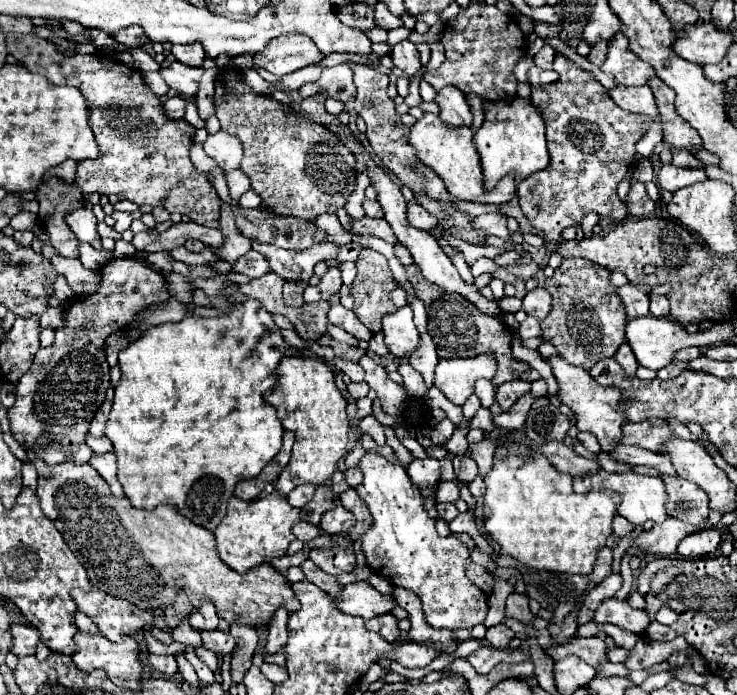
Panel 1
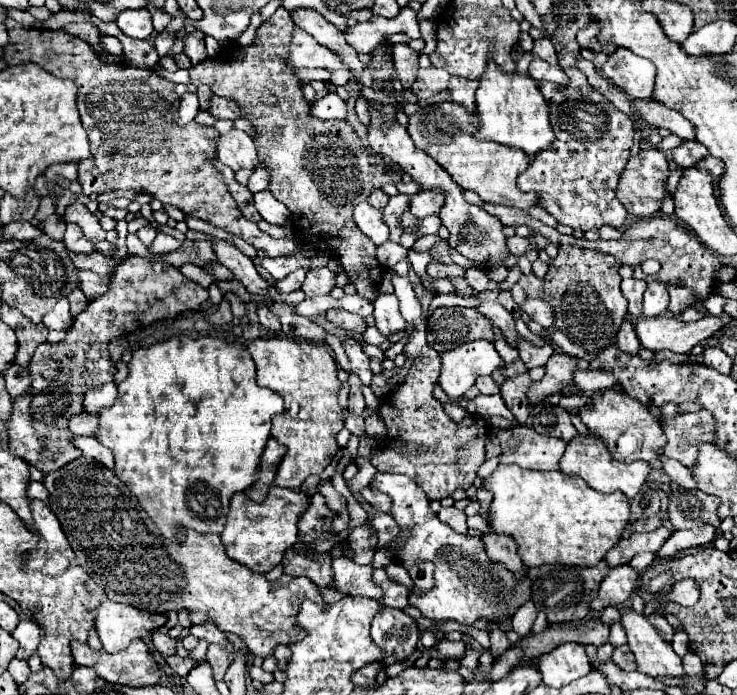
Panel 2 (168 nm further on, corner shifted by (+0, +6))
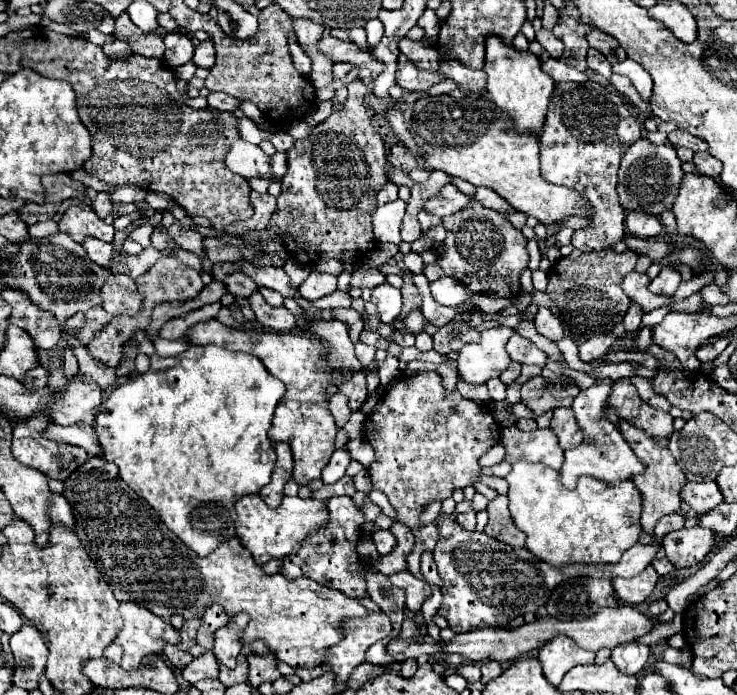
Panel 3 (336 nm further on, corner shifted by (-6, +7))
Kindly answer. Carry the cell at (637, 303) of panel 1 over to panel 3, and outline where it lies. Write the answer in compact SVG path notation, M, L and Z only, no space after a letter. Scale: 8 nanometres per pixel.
M638 271L628 273L628 275L624 277L624 281L622 281L624 293L626 293L632 301L640 303L640 307L642 307L646 313L652 311L652 309L658 309L658 307L664 307L664 305L672 303L672 297L658 297L658 295L650 293L650 291L648 291L648 285L650 285L650 277L648 277L646 273L638 273Z

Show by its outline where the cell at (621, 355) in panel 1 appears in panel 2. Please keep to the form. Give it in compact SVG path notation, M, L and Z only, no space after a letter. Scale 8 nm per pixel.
M628 318L620 326L620 332L616 336L616 344L626 354L638 354L638 350L640 350L640 342L638 342L634 326L632 326L632 322Z

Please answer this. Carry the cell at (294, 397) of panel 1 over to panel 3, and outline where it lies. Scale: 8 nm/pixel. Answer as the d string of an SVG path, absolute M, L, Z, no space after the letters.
M210 319L204 323L192 325L184 341L192 345L220 345L230 351L246 351L258 357L266 369L278 377L286 385L286 393L276 407L276 417L272 417L272 425L268 437L272 443L284 441L290 445L294 455L294 481L298 485L308 485L312 479L320 479L322 469L328 465L334 453L334 437L336 423L332 413L328 411L326 387L328 387L328 371L326 371L326 347L316 337L306 337L298 333L260 333L260 331L242 331L222 325L218 319Z

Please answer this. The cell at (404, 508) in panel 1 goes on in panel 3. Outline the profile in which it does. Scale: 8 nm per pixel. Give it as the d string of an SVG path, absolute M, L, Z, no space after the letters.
M446 515L440 523L436 521L440 539L434 549L434 561L438 565L438 573L444 581L442 587L442 605L438 615L446 617L450 629L454 633L464 633L480 623L488 623L492 627L504 627L506 621L514 617L522 617L526 613L536 613L540 605L546 605L548 595L552 589L570 577L634 577L642 573L654 559L660 543L654 541L652 545L636 543L630 547L620 563L616 565L566 565L566 567L552 567L544 563L536 555L532 555L526 547L512 547L504 545L502 541L494 541L486 533L466 531L462 529L450 515Z

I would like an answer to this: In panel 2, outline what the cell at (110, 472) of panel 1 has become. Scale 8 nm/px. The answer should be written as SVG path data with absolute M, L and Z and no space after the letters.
M74 436L74 446L80 448L86 458L94 458L94 460L102 462L108 470L114 472L114 454L112 454L112 450L106 448L106 446L102 446L96 438Z

